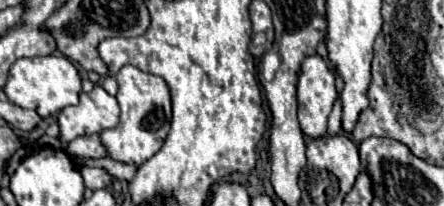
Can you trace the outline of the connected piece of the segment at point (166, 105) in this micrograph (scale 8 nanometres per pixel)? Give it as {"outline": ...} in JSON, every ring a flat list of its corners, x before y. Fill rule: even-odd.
{"outline":[[131,64,123,66,115,78,119,84,117,102,121,106,121,118,115,128,101,132,99,138,101,138,101,144,105,146,109,158,125,162,125,164,141,166,155,152,159,152,159,148,163,146,163,140,169,132,169,124,171,124,169,88,163,78,143,72]]}

